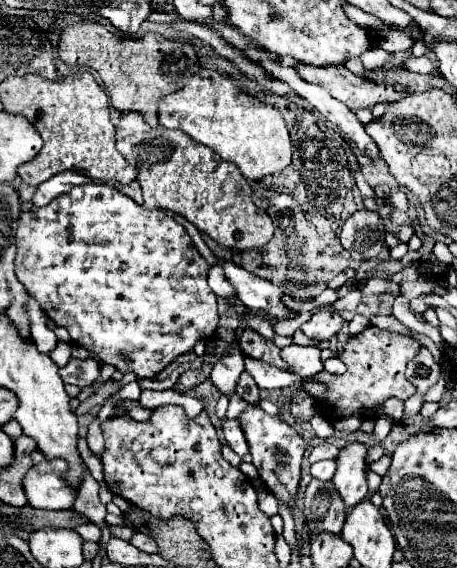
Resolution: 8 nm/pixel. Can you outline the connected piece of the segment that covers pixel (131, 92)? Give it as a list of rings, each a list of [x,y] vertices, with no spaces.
[[[84,20],[66,26],[60,34],[58,56],[70,66],[88,66],[94,70],[110,98],[110,104],[120,112],[136,110],[144,114],[150,126],[158,124],[158,104],[166,94],[184,88],[200,70],[198,56],[192,44],[168,40],[160,34],[148,32],[142,38],[122,38],[94,20]]]

